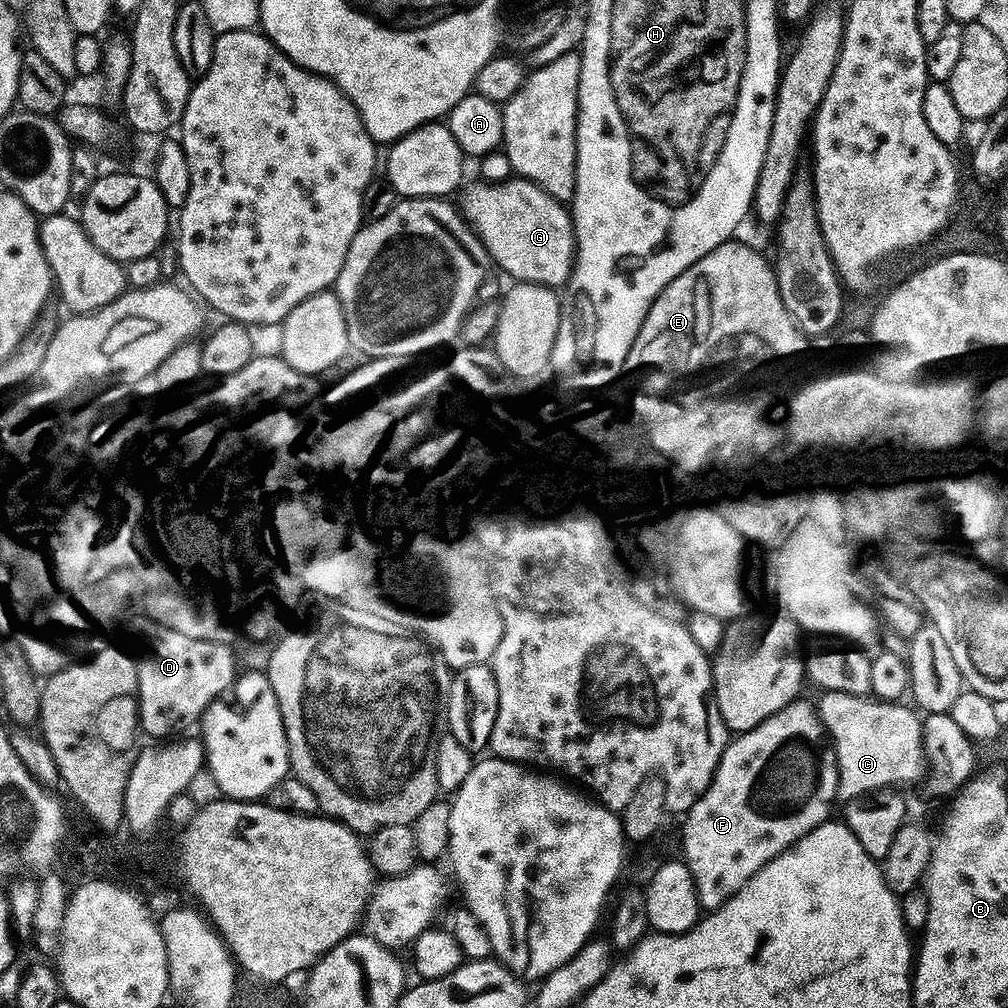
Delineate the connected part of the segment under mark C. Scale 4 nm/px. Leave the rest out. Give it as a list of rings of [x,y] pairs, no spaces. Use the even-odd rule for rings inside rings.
[[[825,692],[819,698],[818,720],[821,725],[824,723],[823,731],[828,736],[832,735],[831,747],[836,753],[836,764],[840,771],[839,795],[844,800],[859,801],[864,798],[859,796],[864,796],[867,792],[880,794],[885,790],[900,790],[903,784],[925,779],[924,725],[921,717],[911,707],[903,708],[904,704],[900,702],[885,703],[876,698],[851,696],[845,692]]]

